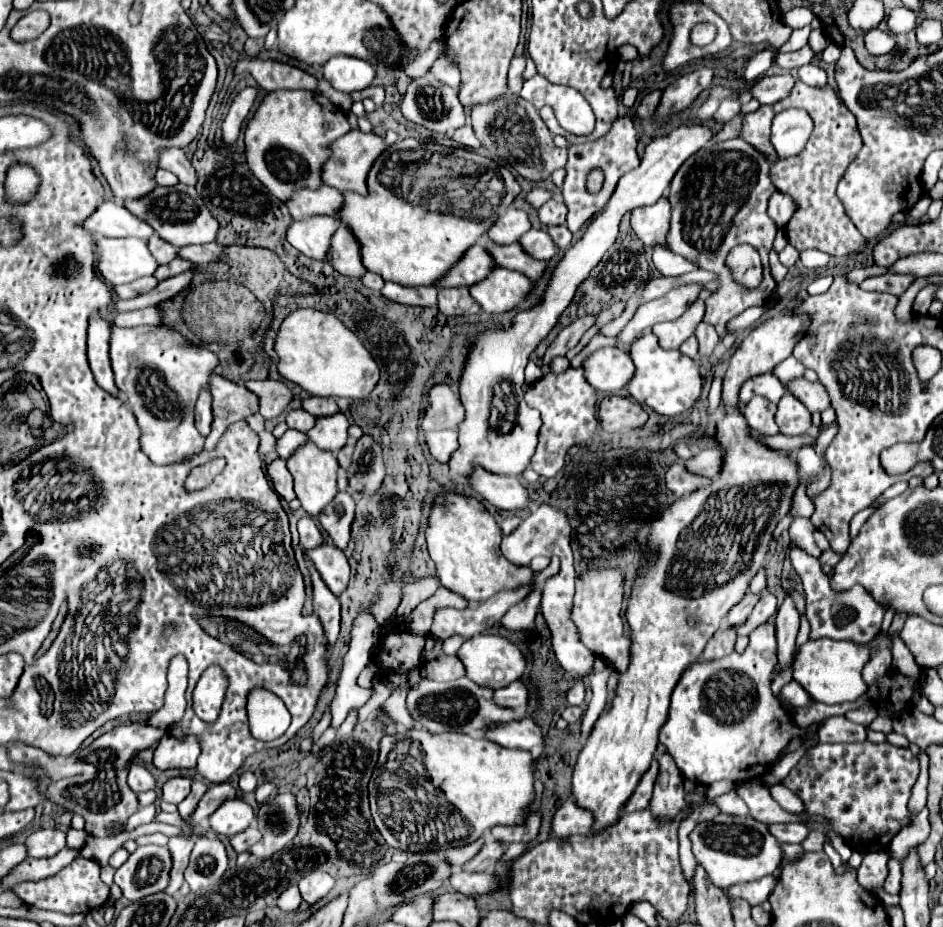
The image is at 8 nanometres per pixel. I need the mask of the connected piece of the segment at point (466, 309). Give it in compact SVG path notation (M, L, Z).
M444 288L438 292L438 310L446 316L476 314L480 306L468 294L468 288Z

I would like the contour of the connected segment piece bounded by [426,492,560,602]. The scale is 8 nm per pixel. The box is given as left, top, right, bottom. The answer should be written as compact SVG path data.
M446 492L434 500L426 526L426 544L444 588L464 596L468 602L482 602L500 590L518 588L522 584L541 586L559 572L560 560L556 556L552 557L551 563L542 572L512 566L500 554L500 540L500 526L476 498L458 492Z

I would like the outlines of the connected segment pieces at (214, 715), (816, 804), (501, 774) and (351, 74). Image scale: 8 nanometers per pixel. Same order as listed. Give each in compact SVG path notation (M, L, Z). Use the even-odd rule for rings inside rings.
M210 666L193 690L193 709L200 719L214 724L220 714L220 706L226 694L226 676L218 666Z
M862 742L860 746L848 744L818 744L800 758L800 762L790 770L790 774L782 780L802 802L810 816L824 816L832 832L844 838L844 842L862 854L888 850L892 838L904 828L912 824L912 814L908 808L908 800L912 794L912 786L918 778L920 766L918 758L908 748L898 748L892 744L874 744Z
M414 730L414 738L422 746L422 762L428 780L434 788L442 790L446 800L472 824L468 842L480 838L496 824L520 824L524 808L536 802L530 752L502 748L490 740L458 732L432 734L428 730Z
M334 56L322 64L324 78L340 92L364 90L376 78L376 68L354 56Z

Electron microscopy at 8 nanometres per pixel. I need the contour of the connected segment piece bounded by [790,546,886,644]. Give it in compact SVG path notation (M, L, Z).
M792 546L790 552L792 566L800 574L804 592L806 592L806 618L810 622L810 640L814 638L832 638L832 640L848 640L854 644L864 644L866 640L874 638L880 630L882 618L884 618L884 604L874 600L874 596L860 584L852 586L850 590L834 590L830 584L830 576L822 572L820 562L804 552L800 548Z

